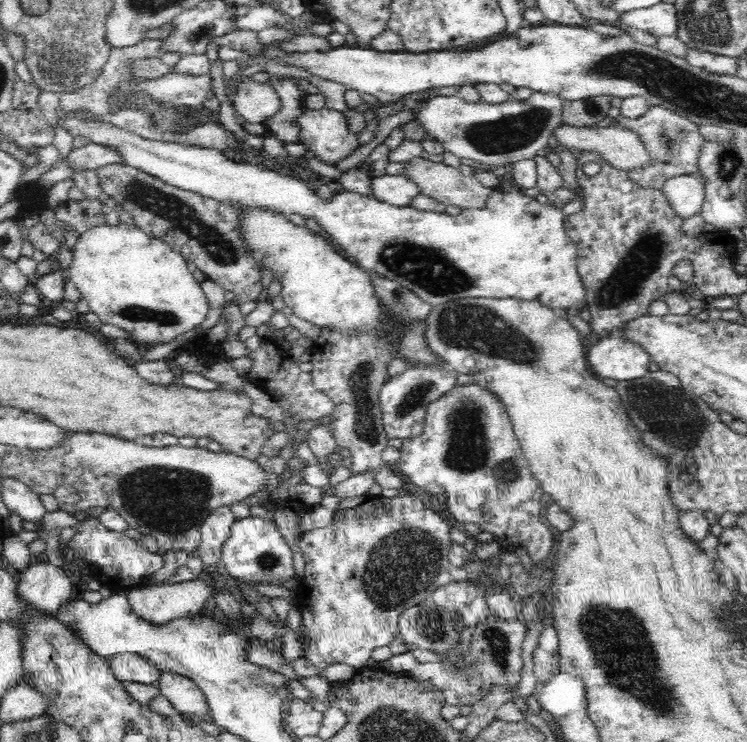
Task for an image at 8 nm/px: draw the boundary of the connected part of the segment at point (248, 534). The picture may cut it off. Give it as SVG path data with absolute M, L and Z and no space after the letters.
M252 516L236 519L222 546L221 560L234 579L260 584L282 584L294 578L293 553L272 518Z

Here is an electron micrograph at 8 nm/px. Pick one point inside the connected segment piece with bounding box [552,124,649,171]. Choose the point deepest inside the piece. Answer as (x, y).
(621, 147)

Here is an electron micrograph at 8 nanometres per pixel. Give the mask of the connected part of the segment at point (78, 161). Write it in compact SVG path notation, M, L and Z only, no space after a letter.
M92 141L86 146L75 148L66 157L72 169L92 169L112 163L122 163L122 153L116 145L104 145Z

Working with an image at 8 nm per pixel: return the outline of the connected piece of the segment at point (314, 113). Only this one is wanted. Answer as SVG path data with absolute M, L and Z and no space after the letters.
M301 106L301 111L295 116L293 122L297 128L297 142L302 144L317 161L325 165L336 166L360 146L362 133L350 130L348 116L342 110L339 112L327 107L311 110L306 106Z

